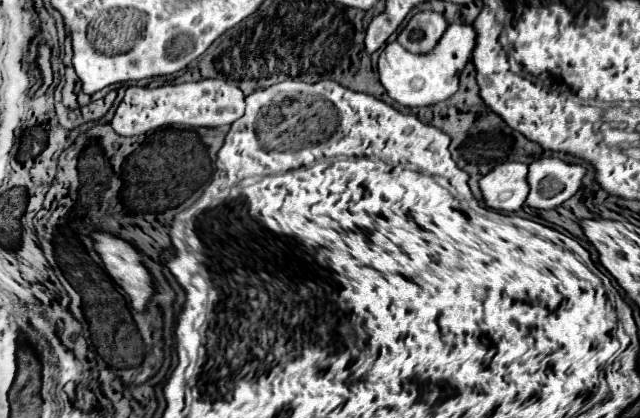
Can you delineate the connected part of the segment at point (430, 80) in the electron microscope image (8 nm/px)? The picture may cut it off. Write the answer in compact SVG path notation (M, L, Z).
M450 24L444 36L440 38L436 50L428 56L412 54L404 50L398 42L390 42L378 58L378 74L380 82L386 88L388 96L402 106L420 108L434 106L438 102L448 100L460 88L460 72L472 60L472 50L476 46L476 30L470 24Z

